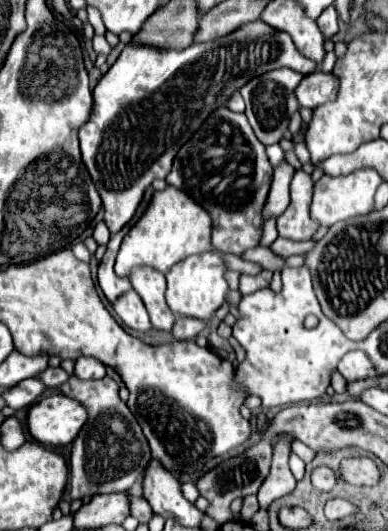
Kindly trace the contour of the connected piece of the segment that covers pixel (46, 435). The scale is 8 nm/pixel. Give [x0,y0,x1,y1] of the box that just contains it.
[27,394,85,446]

